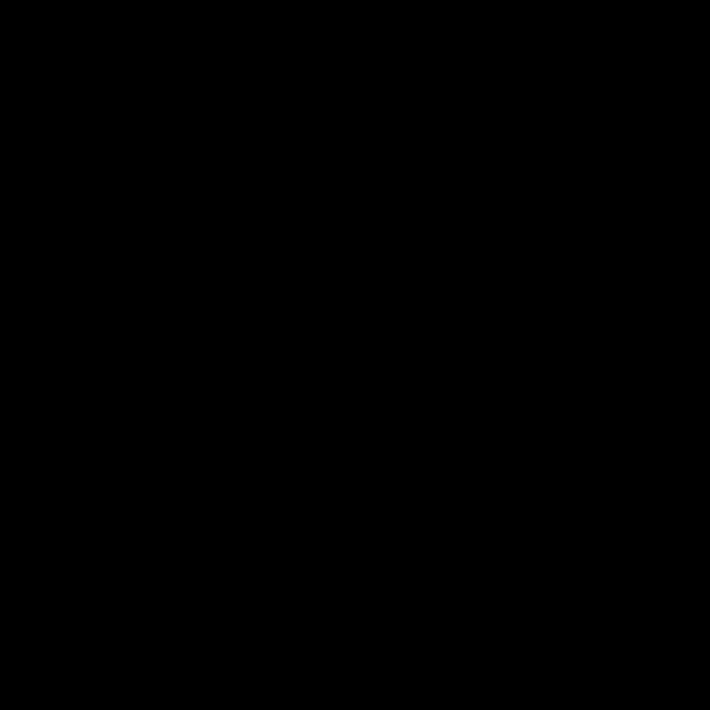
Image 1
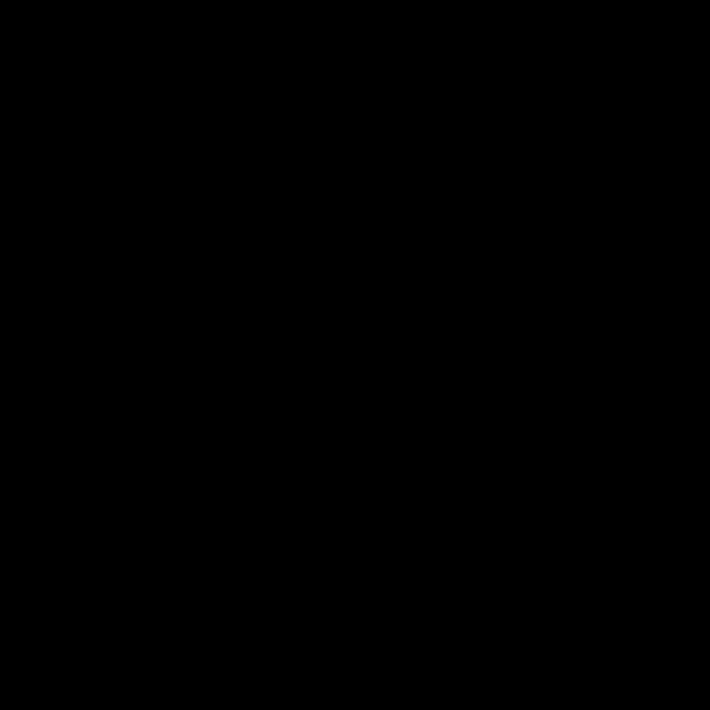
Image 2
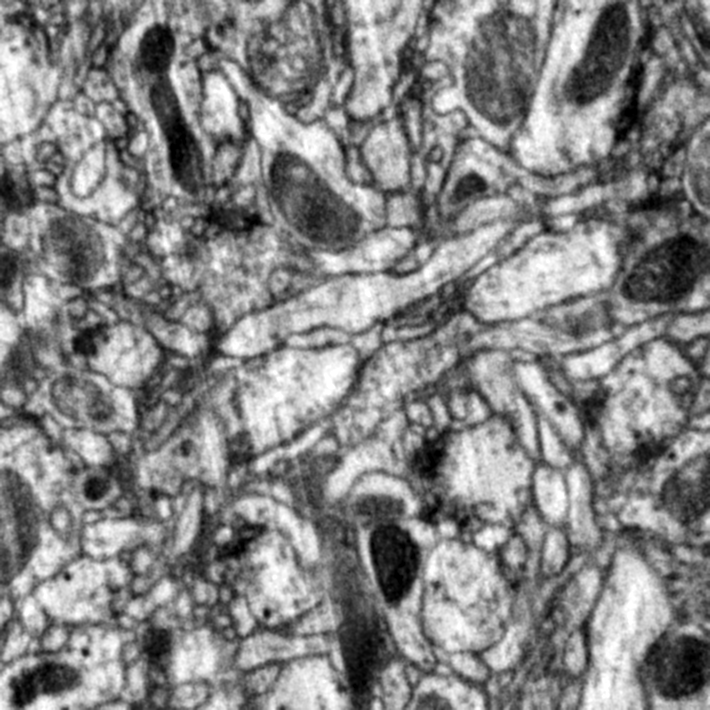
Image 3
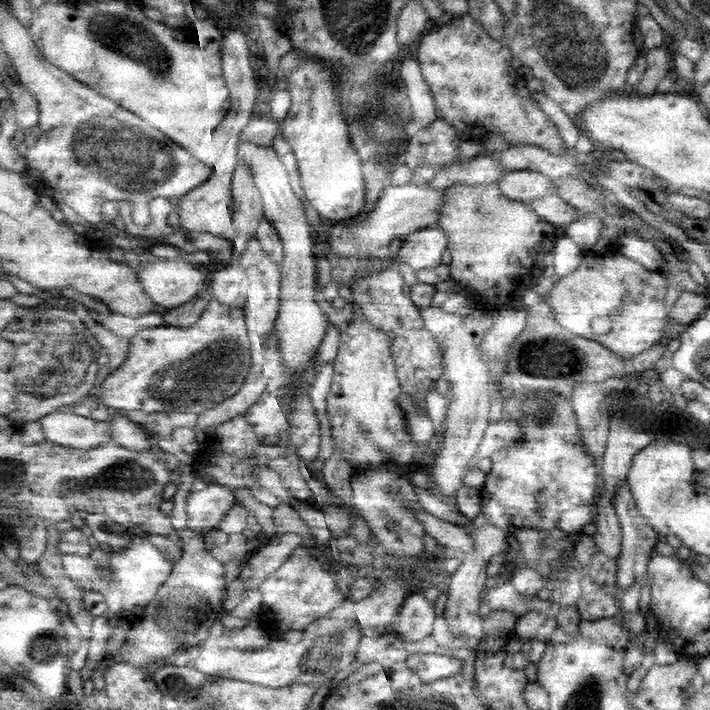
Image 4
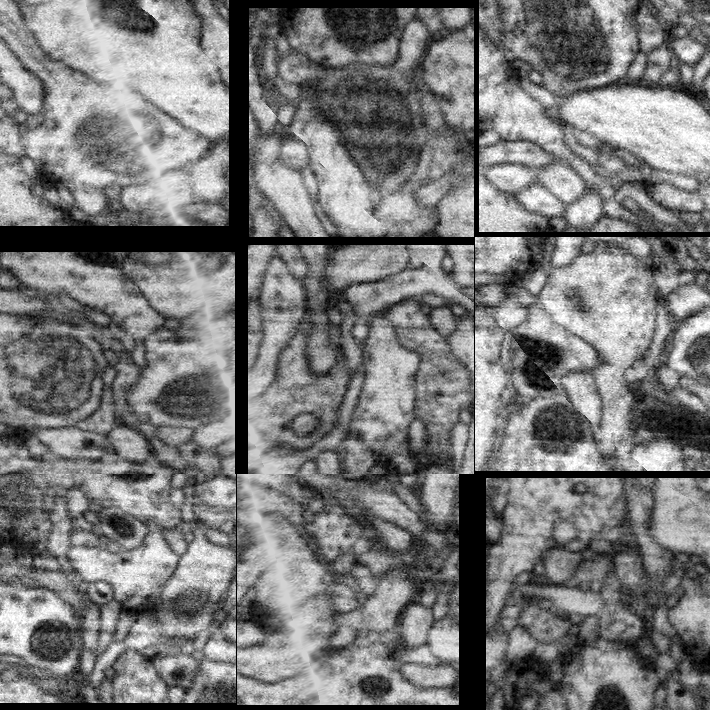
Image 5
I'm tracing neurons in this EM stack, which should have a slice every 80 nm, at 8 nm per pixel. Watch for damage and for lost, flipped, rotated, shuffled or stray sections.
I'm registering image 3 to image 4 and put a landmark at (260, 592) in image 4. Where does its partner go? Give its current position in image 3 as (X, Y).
(116, 319)

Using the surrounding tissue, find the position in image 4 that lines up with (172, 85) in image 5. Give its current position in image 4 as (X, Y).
(180, 115)

